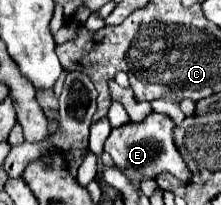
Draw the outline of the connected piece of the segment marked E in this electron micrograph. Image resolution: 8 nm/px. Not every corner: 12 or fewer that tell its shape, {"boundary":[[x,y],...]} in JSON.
{"boundary":[[173,120],[113,128],[105,152],[139,186],[163,170],[187,182]]}

